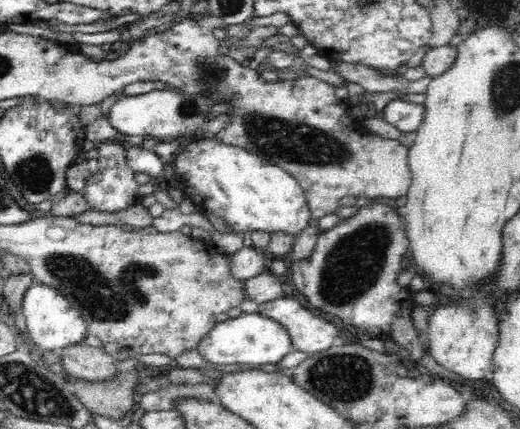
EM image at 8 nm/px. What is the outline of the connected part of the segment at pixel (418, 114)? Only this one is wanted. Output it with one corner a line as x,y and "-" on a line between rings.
402,99
391,101
383,109
383,120
391,123
402,132
414,132
419,129
425,117
425,106
407,103

